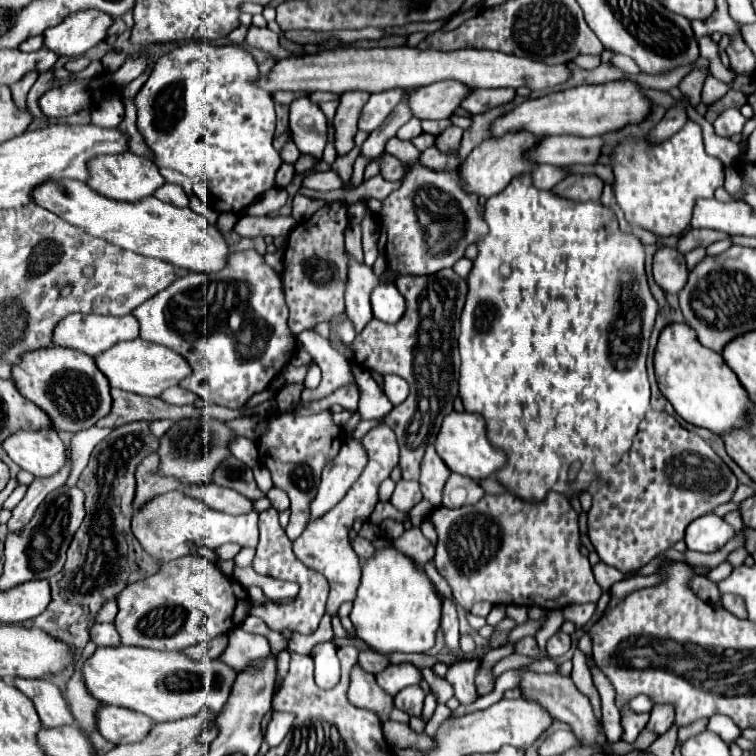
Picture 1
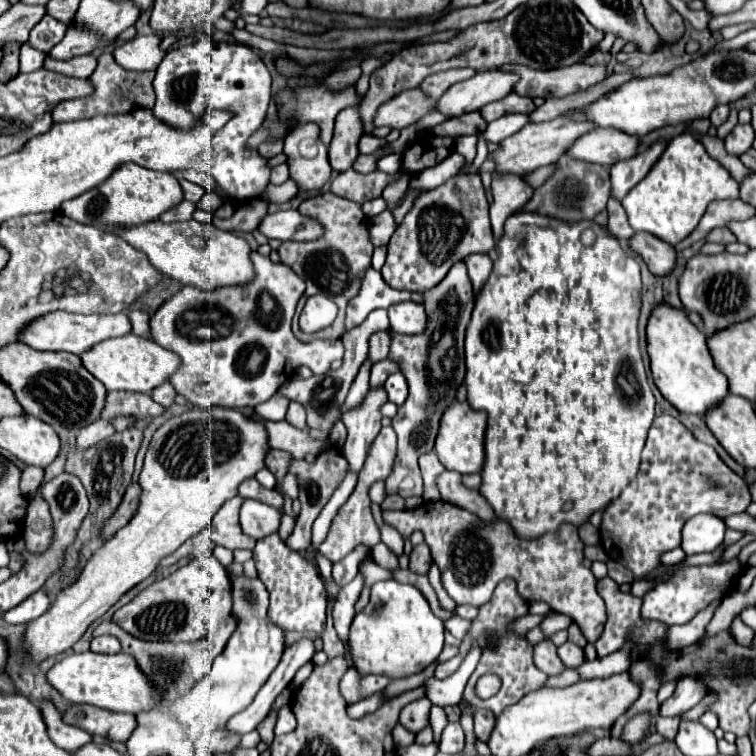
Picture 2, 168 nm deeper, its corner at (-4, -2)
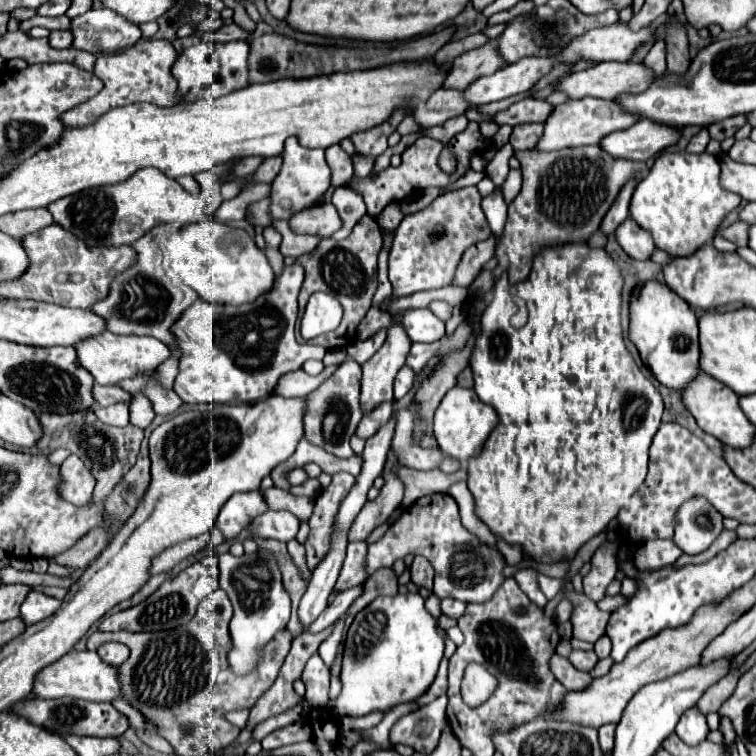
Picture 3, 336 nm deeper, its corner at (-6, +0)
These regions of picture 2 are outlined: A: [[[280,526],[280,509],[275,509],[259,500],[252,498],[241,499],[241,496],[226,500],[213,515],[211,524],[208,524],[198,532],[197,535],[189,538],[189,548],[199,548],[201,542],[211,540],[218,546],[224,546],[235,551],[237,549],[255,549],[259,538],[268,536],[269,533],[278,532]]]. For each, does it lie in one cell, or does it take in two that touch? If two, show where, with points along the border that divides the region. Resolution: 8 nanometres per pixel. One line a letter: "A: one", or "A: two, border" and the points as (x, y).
A: two, border (242, 499), (237, 509), (240, 527), (256, 540)

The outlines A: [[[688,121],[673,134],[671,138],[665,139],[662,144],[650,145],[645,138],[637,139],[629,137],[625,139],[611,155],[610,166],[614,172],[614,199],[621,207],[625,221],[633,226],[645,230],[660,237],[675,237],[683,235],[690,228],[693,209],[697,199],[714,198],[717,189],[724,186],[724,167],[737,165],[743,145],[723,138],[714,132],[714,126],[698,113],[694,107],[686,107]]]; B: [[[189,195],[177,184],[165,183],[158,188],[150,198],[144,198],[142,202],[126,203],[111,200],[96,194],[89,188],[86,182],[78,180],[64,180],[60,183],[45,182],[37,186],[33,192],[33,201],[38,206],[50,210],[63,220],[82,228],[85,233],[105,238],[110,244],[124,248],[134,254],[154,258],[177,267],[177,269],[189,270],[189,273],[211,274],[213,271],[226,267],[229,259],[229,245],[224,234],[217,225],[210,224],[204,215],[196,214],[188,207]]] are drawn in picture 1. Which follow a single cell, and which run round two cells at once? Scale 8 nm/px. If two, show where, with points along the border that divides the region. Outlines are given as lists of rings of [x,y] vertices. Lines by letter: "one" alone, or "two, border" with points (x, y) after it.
A: two, border (688, 120), (695, 121), (700, 126), (704, 149), (710, 155), (716, 157), (724, 166)
B: two, border (154, 194), (158, 199), (166, 203), (187, 207)

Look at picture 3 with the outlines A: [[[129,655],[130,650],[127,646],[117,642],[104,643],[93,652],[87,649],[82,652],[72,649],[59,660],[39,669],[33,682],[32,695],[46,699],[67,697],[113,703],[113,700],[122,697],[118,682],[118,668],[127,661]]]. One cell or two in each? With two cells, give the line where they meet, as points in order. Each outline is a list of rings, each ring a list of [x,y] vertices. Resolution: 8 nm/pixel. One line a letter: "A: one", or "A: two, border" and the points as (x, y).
A: two, border (96, 651), (105, 662), (117, 668)

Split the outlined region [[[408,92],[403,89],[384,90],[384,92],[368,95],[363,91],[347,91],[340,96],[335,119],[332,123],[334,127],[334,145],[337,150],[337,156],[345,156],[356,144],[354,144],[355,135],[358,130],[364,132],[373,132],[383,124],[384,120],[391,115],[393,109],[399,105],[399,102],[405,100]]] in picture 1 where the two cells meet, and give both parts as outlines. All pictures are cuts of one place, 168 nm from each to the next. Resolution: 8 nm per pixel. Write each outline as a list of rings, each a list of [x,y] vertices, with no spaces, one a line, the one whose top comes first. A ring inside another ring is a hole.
[[[403,89],[384,90],[384,92],[371,94],[360,114],[358,130],[370,133],[379,128],[399,102],[405,100],[407,94],[408,92]]]
[[[347,91],[340,96],[334,127],[334,145],[337,156],[345,156],[356,144],[355,135],[358,132],[358,121],[365,103],[370,95],[363,91]]]

